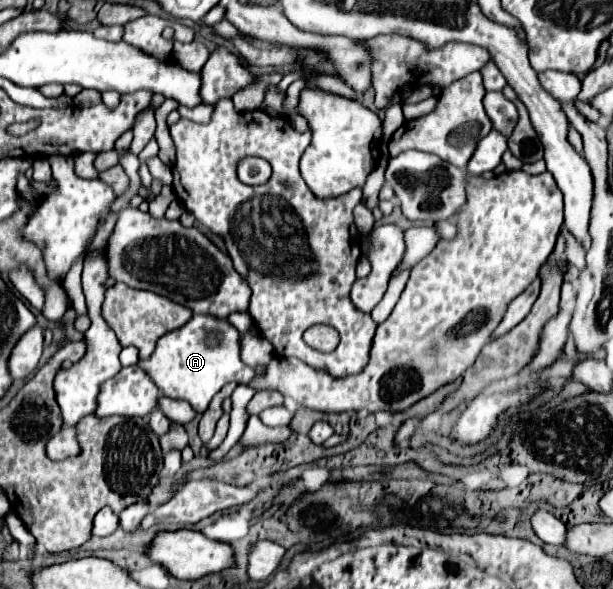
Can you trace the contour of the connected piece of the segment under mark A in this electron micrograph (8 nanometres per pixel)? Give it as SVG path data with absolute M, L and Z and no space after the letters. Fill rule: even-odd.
M195 314L185 326L173 330L159 338L157 348L145 360L139 360L139 366L147 370L153 382L159 386L161 394L175 400L189 402L197 412L205 412L213 396L229 382L249 384L255 380L263 368L251 368L241 360L241 338L243 334L227 320L211 314ZM215 334L215 344L207 344L209 336Z

